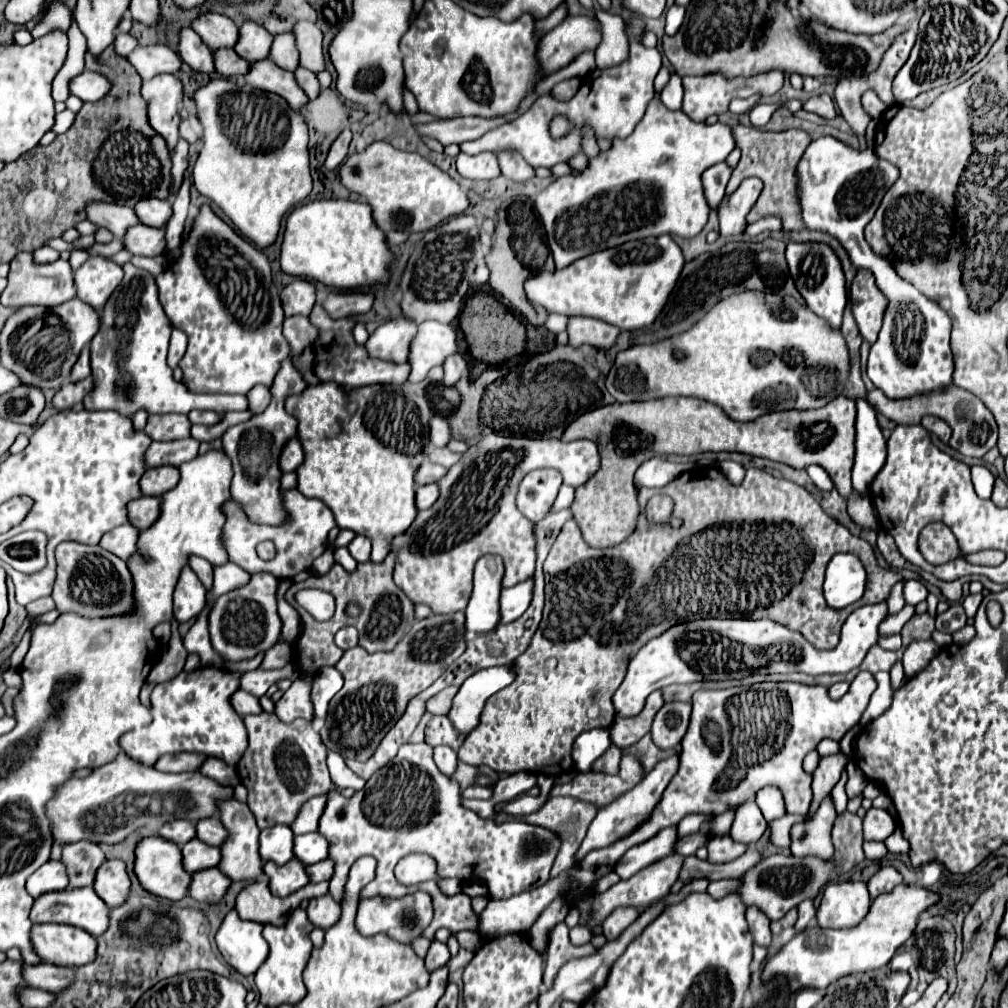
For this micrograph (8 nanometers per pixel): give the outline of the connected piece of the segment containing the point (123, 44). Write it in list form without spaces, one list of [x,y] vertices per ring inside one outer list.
[[[118,33],[116,39],[114,39],[116,53],[122,55],[122,57],[128,57],[128,55],[134,51],[136,45],[138,45],[138,43],[136,43],[136,39],[134,39],[130,33]]]

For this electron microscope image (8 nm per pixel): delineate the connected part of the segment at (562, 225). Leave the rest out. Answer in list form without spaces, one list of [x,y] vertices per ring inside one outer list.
[[[656,95],[648,103],[646,115],[636,125],[632,135],[626,139],[612,139],[612,147],[608,151],[600,151],[594,159],[588,159],[584,171],[556,179],[536,197],[536,209],[546,227],[556,269],[562,269],[594,251],[618,247],[634,239],[646,239],[664,233],[686,239],[696,237],[704,229],[710,215],[702,187],[702,173],[708,167],[724,161],[734,147],[736,141],[730,125],[694,123],[682,111],[670,111]]]

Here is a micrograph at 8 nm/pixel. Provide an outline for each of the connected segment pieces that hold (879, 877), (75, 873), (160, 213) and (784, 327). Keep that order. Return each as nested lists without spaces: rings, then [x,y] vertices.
[[[882,867],[870,881],[868,881],[868,891],[870,897],[876,899],[882,893],[890,893],[898,883],[902,883],[902,875],[894,867]]]
[[[78,841],[78,843],[64,845],[62,861],[66,863],[68,877],[70,877],[68,887],[76,889],[76,887],[92,885],[94,873],[104,861],[104,853],[102,853],[100,845],[96,845],[96,843]]]
[[[140,199],[134,205],[134,211],[140,223],[150,227],[164,227],[168,217],[172,215],[172,205],[170,201],[162,201],[162,199]]]
[[[760,291],[730,295],[714,305],[702,321],[680,335],[652,345],[634,345],[616,355],[606,377],[606,389],[616,401],[658,399],[668,395],[698,397],[726,411],[734,421],[752,421],[764,413],[782,409],[818,409],[842,393],[848,377],[848,349],[840,331],[830,329],[794,297],[780,297]]]

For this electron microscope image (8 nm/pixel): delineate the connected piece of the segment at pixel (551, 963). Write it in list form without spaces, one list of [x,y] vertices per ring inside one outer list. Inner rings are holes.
[[[564,921],[550,931],[544,967],[544,985],[548,989],[552,987],[552,981],[554,981],[556,973],[558,973],[558,969],[566,961],[570,961],[574,957],[585,957],[590,955],[590,953],[594,953],[594,947],[590,943],[586,943],[580,947],[572,945],[569,939],[569,931],[570,929]]]

